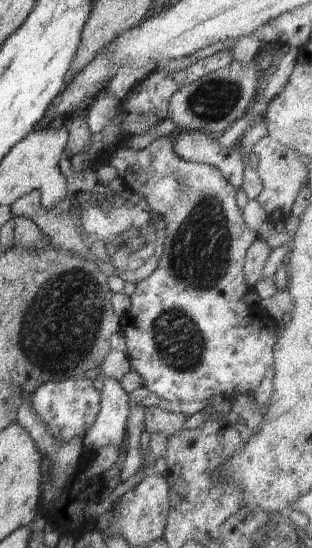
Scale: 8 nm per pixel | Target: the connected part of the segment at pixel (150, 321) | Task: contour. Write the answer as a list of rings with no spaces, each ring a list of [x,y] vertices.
[[[160,137],[152,141],[147,147],[141,150],[133,150],[132,148],[119,148],[111,155],[109,163],[112,164],[117,171],[117,175],[125,180],[126,185],[136,190],[137,194],[144,195],[148,200],[149,206],[164,218],[166,223],[166,235],[163,245],[163,252],[160,256],[157,268],[154,273],[139,281],[135,286],[134,293],[130,296],[131,307],[124,315],[119,316],[120,333],[124,336],[127,345],[126,355],[129,357],[131,369],[138,372],[145,379],[144,387],[152,391],[154,395],[168,401],[168,403],[190,403],[192,401],[208,401],[210,397],[224,396],[230,400],[236,398],[237,395],[252,395],[264,415],[269,410],[274,395],[273,377],[274,377],[274,356],[273,347],[281,336],[278,331],[277,324],[268,313],[256,308],[256,306],[248,305],[244,302],[246,293],[251,291],[249,283],[244,275],[245,257],[248,248],[258,239],[258,233],[252,231],[243,218],[243,211],[236,204],[235,193],[237,189],[227,180],[224,179],[222,172],[210,164],[199,164],[187,162],[182,159],[174,149],[174,144],[170,139]]]

